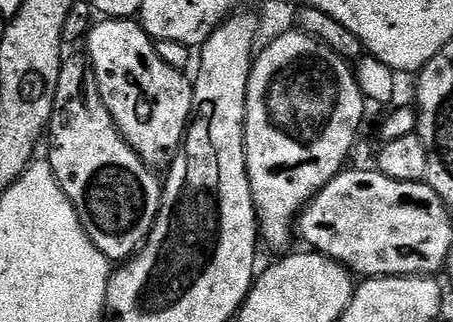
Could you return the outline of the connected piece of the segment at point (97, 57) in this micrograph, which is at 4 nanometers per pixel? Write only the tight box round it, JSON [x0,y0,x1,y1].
[85,19,192,166]

